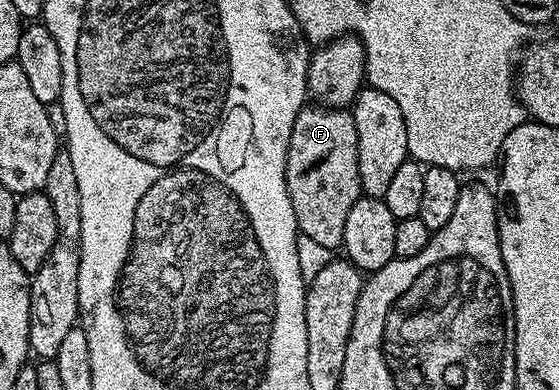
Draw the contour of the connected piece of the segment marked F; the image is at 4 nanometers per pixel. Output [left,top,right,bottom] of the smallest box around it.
[286,103,363,250]

